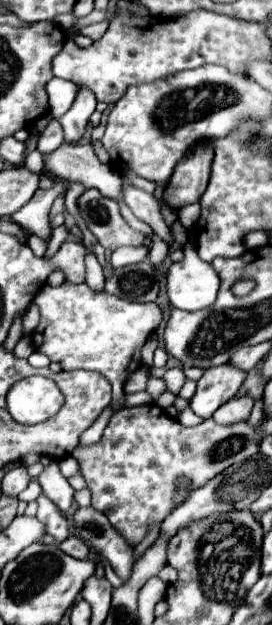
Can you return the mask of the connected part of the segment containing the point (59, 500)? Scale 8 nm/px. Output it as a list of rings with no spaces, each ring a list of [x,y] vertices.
[[[56,461],[50,463],[50,465],[44,469],[44,473],[38,477],[38,483],[40,483],[42,491],[48,495],[48,499],[52,499],[52,503],[54,503],[62,513],[66,513],[66,511],[72,507],[74,489],[72,489],[70,483],[62,477]]]

